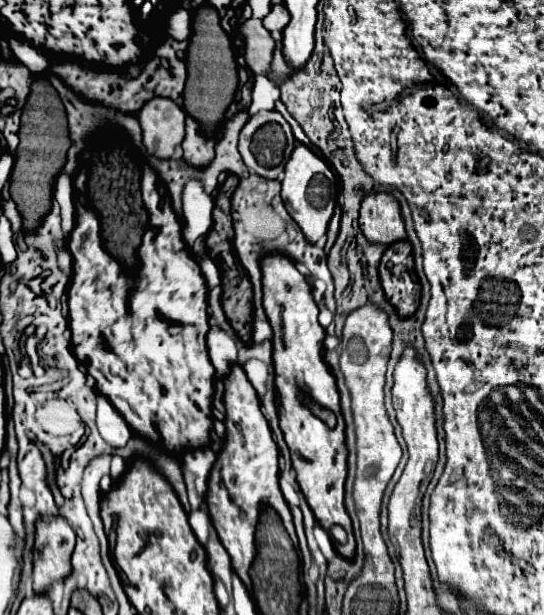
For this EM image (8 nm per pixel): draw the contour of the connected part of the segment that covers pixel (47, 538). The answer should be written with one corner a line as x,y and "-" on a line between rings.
50,516
48,520
38,520
36,522
36,532
34,532
34,550
32,550
32,562
34,562
34,592
42,594
48,590
48,586
54,580
64,580
70,574
70,556
74,550
76,534
68,520
64,516

